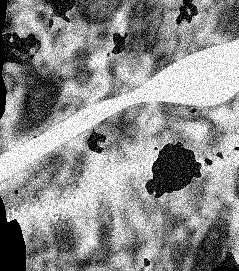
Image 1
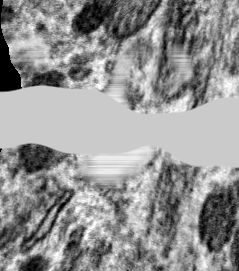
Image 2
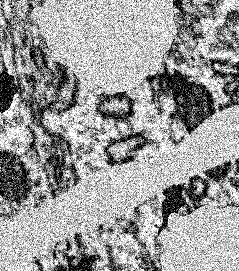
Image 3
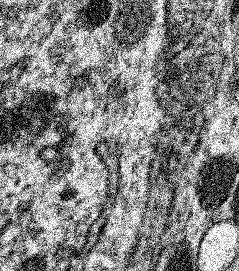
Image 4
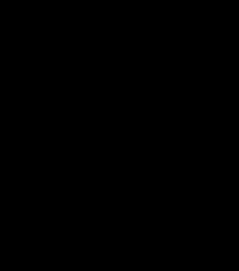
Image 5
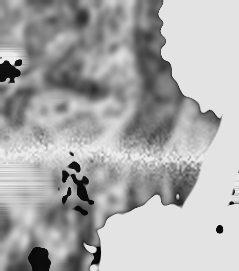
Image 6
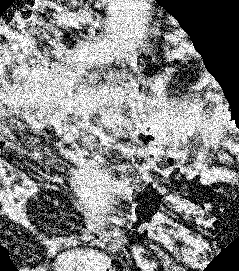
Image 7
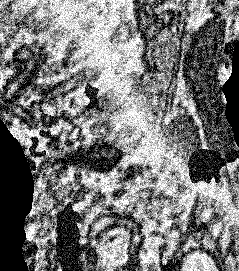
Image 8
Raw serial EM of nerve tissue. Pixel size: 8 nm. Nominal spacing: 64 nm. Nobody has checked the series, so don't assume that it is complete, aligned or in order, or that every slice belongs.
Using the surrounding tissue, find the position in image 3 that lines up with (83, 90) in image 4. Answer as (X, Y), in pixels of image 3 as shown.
(152, 91)

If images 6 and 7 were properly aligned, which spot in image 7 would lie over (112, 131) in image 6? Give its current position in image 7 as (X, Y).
(63, 129)

